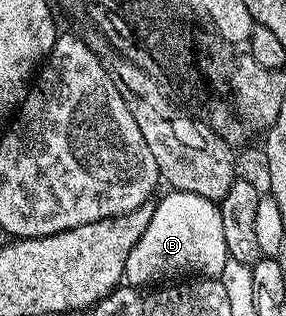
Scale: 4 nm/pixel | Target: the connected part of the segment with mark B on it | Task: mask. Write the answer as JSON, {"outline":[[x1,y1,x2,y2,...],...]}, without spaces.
{"outline":[[168,190,163,200,155,203,153,217,148,219,141,241,131,247,123,264,126,286,143,289,154,279,180,271,183,277,219,277,229,258,225,249,225,232,221,230,221,213,217,203,197,193]]}

